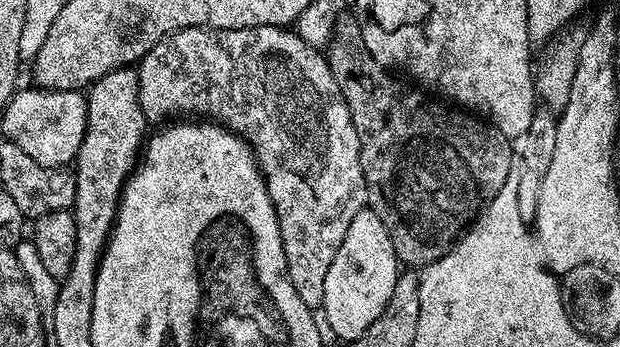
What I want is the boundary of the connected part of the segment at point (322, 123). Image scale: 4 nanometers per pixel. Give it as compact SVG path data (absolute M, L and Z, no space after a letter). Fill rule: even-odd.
M273 24L256 28L180 28L178 32L173 32L161 42L157 42L157 46L153 46L153 50L147 52L143 59L138 61L137 71L139 105L148 121L167 122L172 118L206 118L216 124L222 124L230 132L236 132L247 141L247 145L255 153L255 161L259 163L259 172L267 181L269 198L275 207L275 217L281 230L282 251L287 259L285 269L293 282L293 290L297 290L301 302L305 302L307 308L322 308L325 274L329 274L329 265L333 263L333 258L337 258L337 250L341 250L341 242L345 242L345 233L349 231L353 218L357 218L361 209L368 207L367 183L365 174L361 170L357 130L351 121L349 106L337 86L337 78L333 78L333 70L327 64L326 55L320 49L309 46L309 42L302 40L298 32Z

